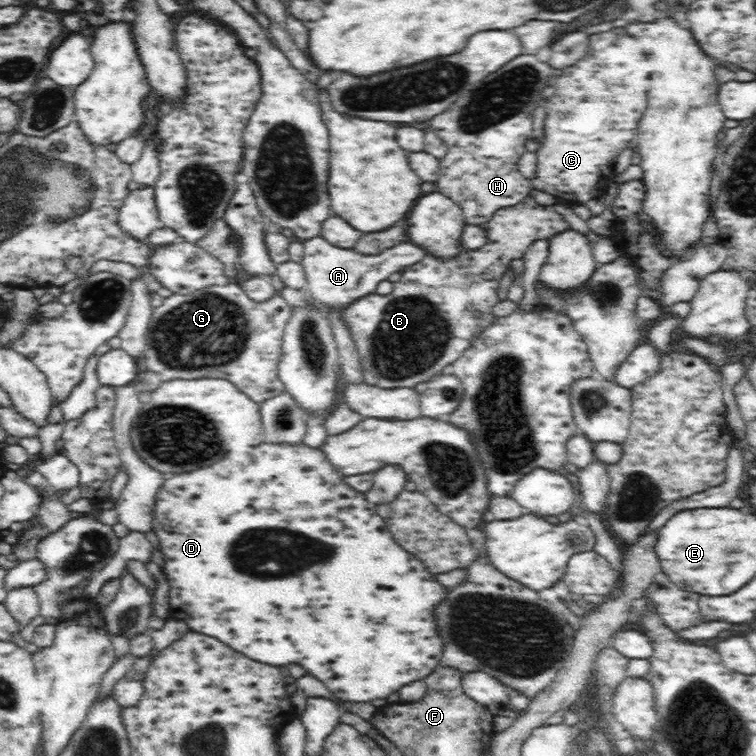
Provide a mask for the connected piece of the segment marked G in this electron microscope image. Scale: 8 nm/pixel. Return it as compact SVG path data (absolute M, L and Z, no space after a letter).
M229 283L224 286L212 285L194 294L173 293L165 298L160 306L153 308L141 366L145 370L162 374L162 364L164 364L170 368L190 370L190 378L212 376L212 378L226 379L240 386L254 402L264 402L276 396L278 392L284 391L284 385L280 382L277 371L282 354L285 325L288 324L291 314L292 306L288 305L283 297L274 295L268 300L256 302L248 298L238 283Z

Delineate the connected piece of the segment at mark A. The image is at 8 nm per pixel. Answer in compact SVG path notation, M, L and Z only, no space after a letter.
M321 236L301 242L304 247L301 265L305 268L307 278L306 292L314 297L319 305L325 305L329 310L340 310L354 300L376 292L379 282L388 280L394 272L404 272L427 255L422 247L412 242L397 244L377 255L363 255L354 248L338 248Z

